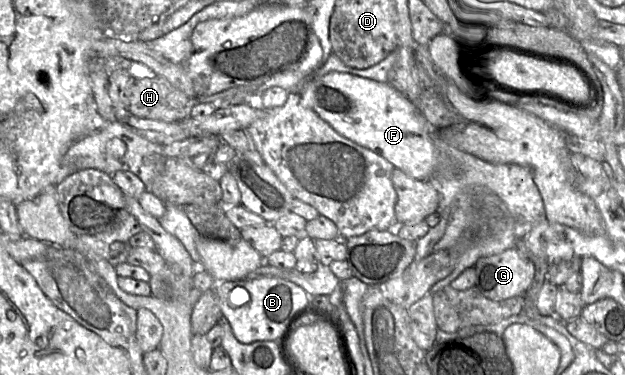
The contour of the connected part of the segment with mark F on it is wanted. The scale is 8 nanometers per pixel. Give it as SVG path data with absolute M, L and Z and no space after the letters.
M329 72L301 88L303 105L313 109L335 131L375 152L408 176L429 181L439 163L439 137L423 113L388 82Z

